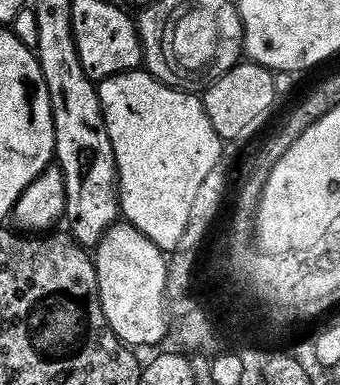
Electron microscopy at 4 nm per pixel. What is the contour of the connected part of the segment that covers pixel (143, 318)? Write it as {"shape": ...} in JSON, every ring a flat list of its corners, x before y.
{"shape":[[116,221,94,247,96,280,102,313,121,343,133,348,160,345,168,327,164,286,168,264,165,252,127,221]]}

